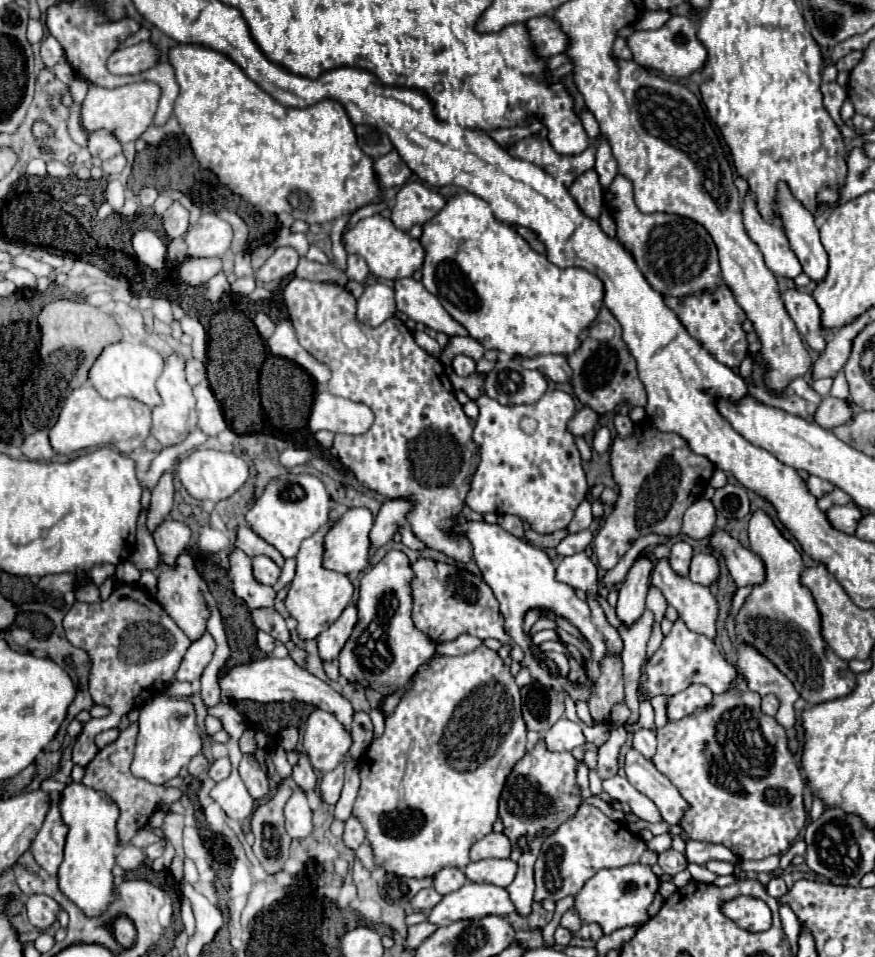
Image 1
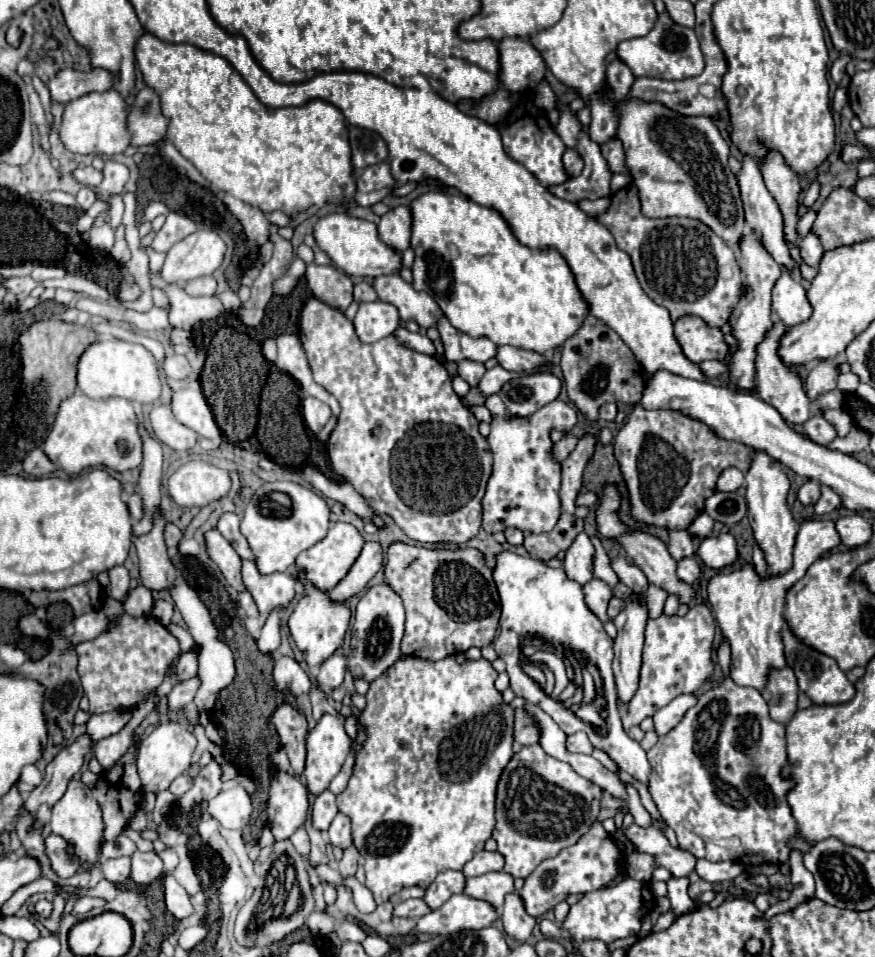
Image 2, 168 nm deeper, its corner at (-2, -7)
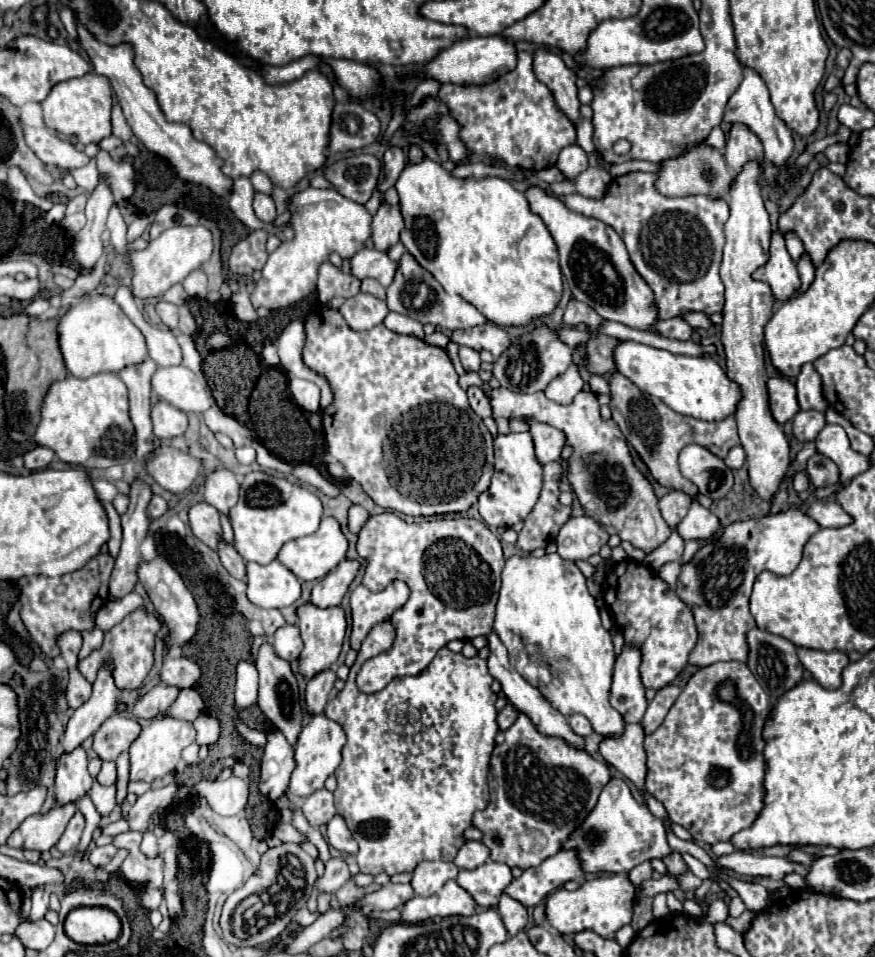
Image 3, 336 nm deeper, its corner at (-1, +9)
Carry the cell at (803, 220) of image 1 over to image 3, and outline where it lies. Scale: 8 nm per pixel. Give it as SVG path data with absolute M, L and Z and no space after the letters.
M743 68L743 82L735 90L735 94L729 98L723 122L743 122L743 124L747 124L761 138L763 148L765 148L765 158L771 160L775 166L785 166L787 164L787 160L793 152L791 130L775 114L775 108L769 100L769 90L765 86L765 80L753 68Z

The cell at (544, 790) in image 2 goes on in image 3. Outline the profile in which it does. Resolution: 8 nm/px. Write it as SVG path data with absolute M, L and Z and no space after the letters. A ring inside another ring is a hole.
M519 714L515 724L503 732L503 742L495 746L491 762L489 762L489 804L485 810L475 812L473 826L481 830L481 842L489 848L489 858L495 862L503 862L509 868L533 868L539 866L545 858L559 852L559 846L567 840L567 836L587 818L587 814L597 804L597 798L603 786L611 780L609 764L591 758L585 750L577 750L565 740L557 736L541 734L527 714ZM493 836L501 838L501 844L493 840Z

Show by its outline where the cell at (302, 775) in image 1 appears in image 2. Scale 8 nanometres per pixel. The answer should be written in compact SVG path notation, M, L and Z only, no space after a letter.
M284 704L274 712L272 722L280 734L280 742L284 750L288 752L292 770L296 772L296 776L300 776L306 764L306 718L304 714Z

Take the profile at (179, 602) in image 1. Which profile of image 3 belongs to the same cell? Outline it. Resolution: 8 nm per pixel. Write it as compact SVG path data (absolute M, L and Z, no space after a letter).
M165 658L161 670L161 682L175 688L191 688L199 680L199 666L189 658Z

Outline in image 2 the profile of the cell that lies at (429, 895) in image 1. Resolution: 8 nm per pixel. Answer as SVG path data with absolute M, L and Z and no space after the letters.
M418 898L418 900L404 900L398 906L394 906L394 916L402 916L402 918L418 920L420 916L424 916L428 912L430 912L430 908L428 908L428 904L424 904L422 898Z

